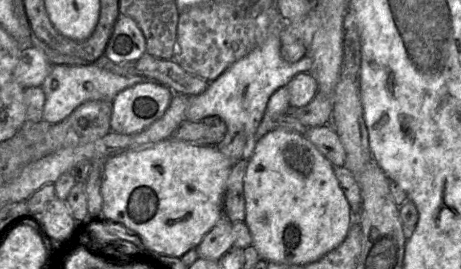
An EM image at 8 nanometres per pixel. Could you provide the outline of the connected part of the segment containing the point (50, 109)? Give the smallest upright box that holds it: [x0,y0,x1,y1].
[41,63,152,124]

